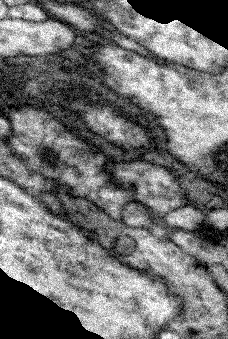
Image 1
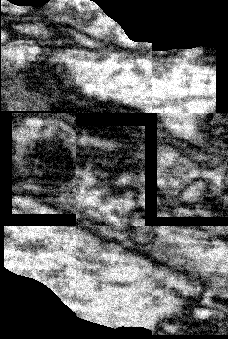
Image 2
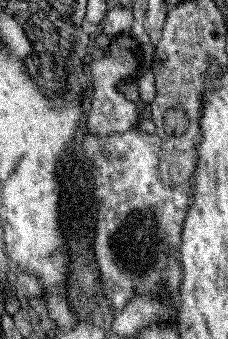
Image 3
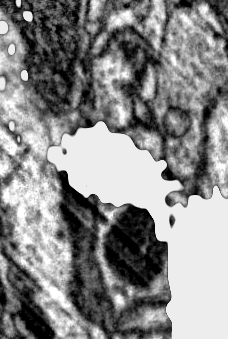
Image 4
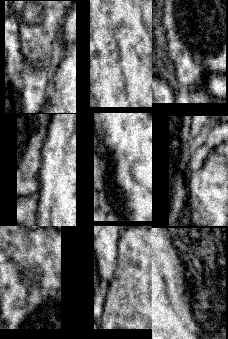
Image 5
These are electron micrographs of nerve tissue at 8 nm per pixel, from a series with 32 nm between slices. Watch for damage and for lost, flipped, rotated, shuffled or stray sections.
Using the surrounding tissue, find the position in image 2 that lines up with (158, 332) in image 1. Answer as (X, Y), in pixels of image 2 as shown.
(196, 312)

